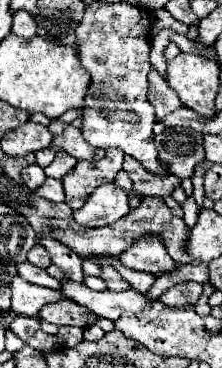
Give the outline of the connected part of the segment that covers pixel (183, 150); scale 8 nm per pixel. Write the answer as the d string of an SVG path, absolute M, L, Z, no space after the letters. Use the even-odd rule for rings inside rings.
M166 128L162 134L156 134L154 144L164 168L178 178L190 178L194 166L204 160L202 134L190 128Z

